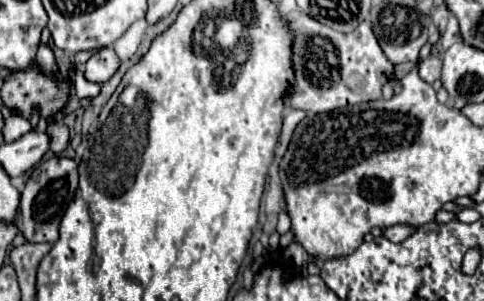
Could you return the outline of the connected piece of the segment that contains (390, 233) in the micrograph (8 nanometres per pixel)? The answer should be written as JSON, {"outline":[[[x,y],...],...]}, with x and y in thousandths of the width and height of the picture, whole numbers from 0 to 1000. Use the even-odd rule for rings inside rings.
{"outline":[[[812,748],[812,754],[791,761],[791,787],[804,794],[808,807],[829,807],[829,801],[837,801],[853,767],[857,767],[857,761],[845,754],[845,748]]]}

